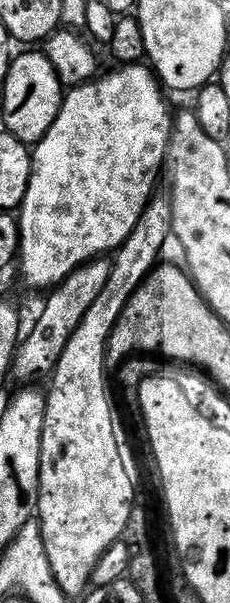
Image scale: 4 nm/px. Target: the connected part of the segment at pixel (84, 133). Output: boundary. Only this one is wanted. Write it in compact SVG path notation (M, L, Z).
M138 64L136 66L121 66L114 74L109 74L106 78L98 77L84 84L78 84L68 91L61 99L61 111L59 116L55 116L55 124L43 136L43 140L32 147L33 171L31 180L27 184L27 196L19 208L19 225L21 228L21 248L19 251L19 267L21 274L25 277L25 282L29 286L34 286L37 290L52 291L64 282L65 277L71 272L75 272L80 266L87 262L100 259L110 250L116 251L131 236L135 224L139 224L139 216L143 216L145 206L149 199L154 197L157 186L157 169L164 167L169 153L169 141L173 135L174 115L169 115L169 106L165 103L165 98L161 95L163 91L162 83L156 73L148 65Z

